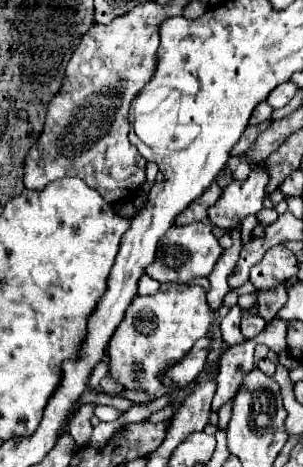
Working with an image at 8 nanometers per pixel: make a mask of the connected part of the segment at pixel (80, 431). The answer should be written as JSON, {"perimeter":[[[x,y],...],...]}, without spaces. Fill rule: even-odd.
{"perimeter":[[[90,403],[90,405],[82,405],[78,409],[78,413],[82,413],[82,415],[74,415],[74,419],[70,421],[70,425],[68,425],[68,431],[72,433],[72,437],[74,437],[74,441],[76,441],[76,445],[84,445],[88,439],[90,439],[90,435],[92,435],[92,425],[90,425],[90,417],[94,415],[94,405]]]}

